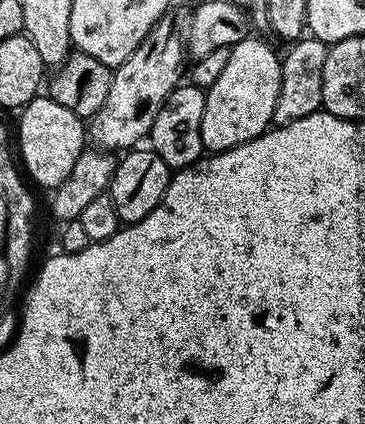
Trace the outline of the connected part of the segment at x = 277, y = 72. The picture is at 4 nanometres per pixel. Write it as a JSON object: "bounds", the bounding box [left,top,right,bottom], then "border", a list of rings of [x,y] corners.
{"bounds":[201,37,283,153],"border":[[[248,37],[231,48],[221,77],[206,88],[205,113],[201,117],[201,141],[208,152],[218,153],[256,139],[272,126],[283,65],[280,56],[263,39]]]}

